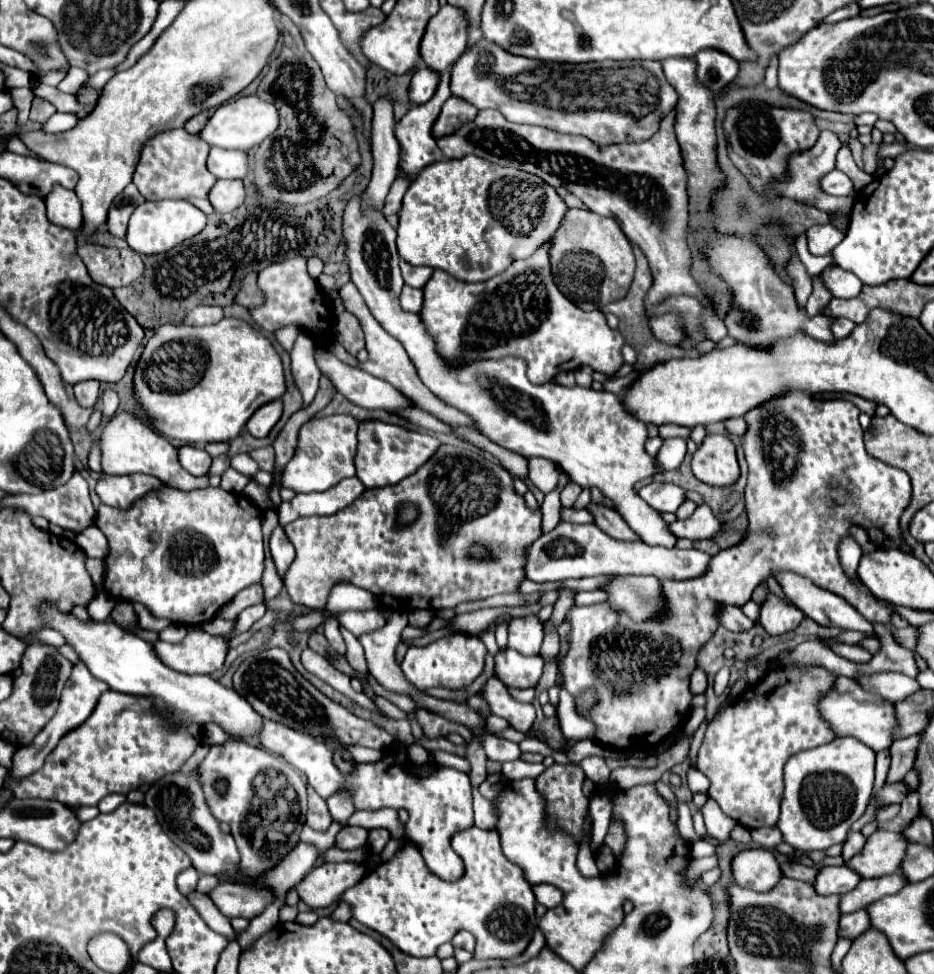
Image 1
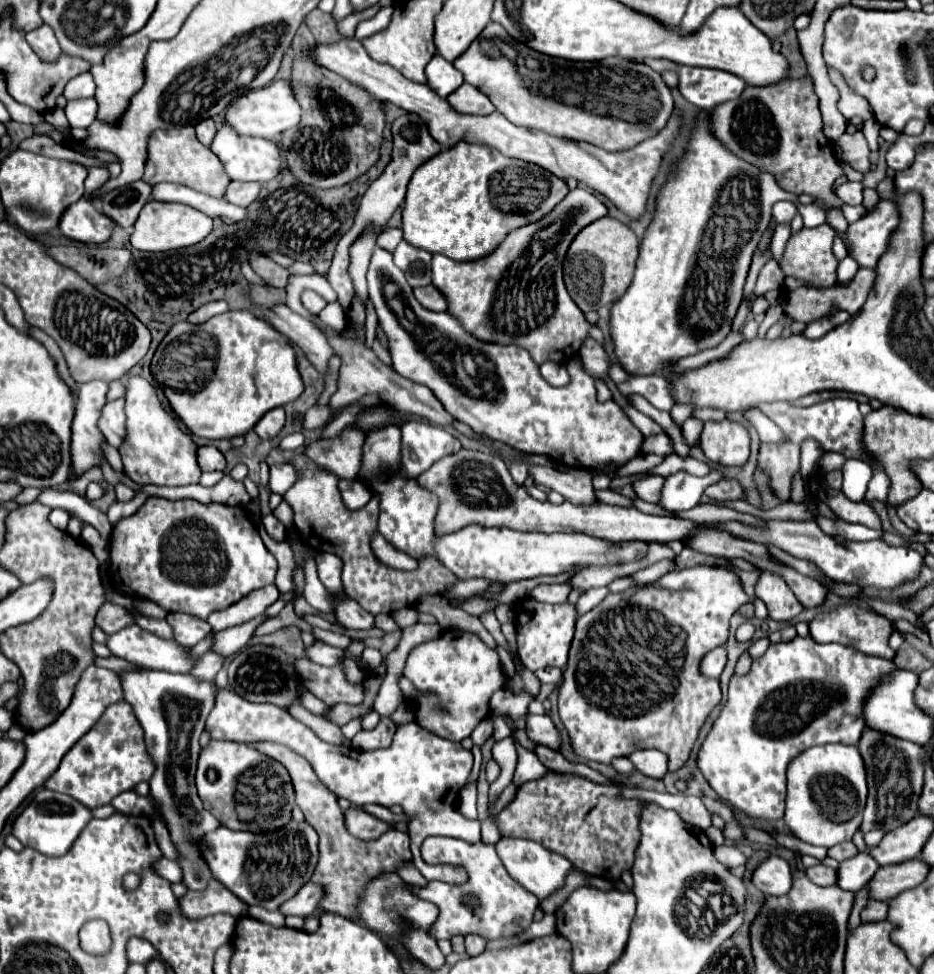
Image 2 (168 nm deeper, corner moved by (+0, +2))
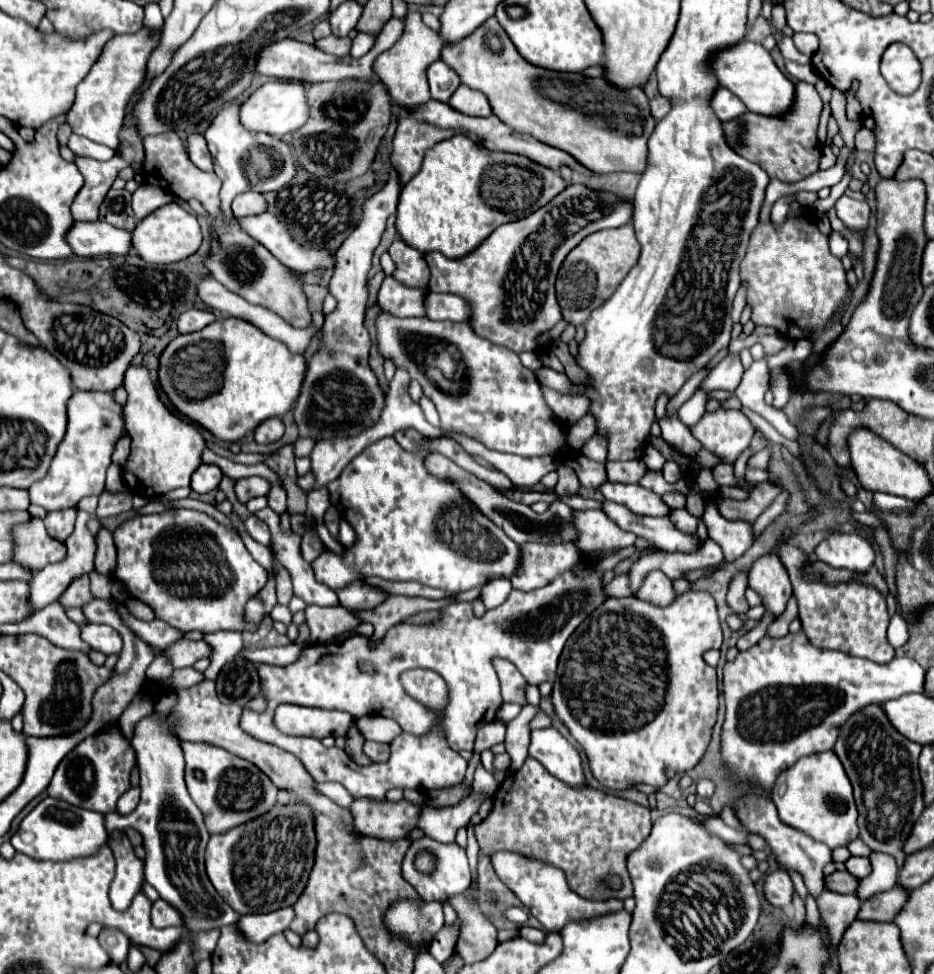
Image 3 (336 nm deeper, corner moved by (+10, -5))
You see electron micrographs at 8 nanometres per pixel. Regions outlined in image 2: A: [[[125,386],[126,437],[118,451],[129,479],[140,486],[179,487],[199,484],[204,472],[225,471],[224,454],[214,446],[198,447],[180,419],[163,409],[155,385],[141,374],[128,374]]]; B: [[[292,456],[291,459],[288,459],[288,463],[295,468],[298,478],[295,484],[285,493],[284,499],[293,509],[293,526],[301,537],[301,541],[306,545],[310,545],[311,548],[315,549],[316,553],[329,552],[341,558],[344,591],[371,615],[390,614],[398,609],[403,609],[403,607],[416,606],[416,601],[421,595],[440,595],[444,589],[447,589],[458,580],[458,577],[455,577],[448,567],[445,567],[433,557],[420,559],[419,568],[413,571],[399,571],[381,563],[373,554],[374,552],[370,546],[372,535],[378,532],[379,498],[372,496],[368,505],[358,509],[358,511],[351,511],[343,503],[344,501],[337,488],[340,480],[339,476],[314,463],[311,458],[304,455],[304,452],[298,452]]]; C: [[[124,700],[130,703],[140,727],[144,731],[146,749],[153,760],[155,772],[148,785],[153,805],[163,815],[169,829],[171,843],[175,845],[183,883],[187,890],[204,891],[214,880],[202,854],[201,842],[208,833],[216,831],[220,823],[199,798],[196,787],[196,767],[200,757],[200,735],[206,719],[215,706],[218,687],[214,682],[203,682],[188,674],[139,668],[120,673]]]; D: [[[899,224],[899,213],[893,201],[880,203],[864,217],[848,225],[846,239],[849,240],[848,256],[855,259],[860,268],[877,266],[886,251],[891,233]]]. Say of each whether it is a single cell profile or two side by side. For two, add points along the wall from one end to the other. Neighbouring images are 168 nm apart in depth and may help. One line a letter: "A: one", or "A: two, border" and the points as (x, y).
A: two, border (199, 447), (195, 452), (195, 460), (204, 471)
B: one
C: one
D: one

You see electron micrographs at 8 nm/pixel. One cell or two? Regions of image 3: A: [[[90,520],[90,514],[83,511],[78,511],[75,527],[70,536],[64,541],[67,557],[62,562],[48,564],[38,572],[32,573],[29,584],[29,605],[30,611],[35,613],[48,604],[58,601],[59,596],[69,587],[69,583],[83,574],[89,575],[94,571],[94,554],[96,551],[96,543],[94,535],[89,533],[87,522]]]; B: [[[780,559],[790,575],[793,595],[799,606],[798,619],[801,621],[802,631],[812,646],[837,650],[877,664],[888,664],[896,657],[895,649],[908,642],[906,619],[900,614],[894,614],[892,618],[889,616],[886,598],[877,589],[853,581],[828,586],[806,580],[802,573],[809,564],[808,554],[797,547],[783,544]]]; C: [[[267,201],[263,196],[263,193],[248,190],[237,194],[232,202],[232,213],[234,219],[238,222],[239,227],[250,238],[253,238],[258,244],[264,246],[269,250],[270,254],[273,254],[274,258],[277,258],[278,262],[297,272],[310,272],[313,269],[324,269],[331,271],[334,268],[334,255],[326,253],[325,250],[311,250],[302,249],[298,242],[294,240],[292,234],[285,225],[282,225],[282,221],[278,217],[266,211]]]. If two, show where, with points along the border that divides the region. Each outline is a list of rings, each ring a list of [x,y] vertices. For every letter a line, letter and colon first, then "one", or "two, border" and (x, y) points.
A: one
B: two, border (890, 617), (885, 634), (888, 643), (894, 649)
C: two, border (266, 211), (242, 215), (235, 220)

